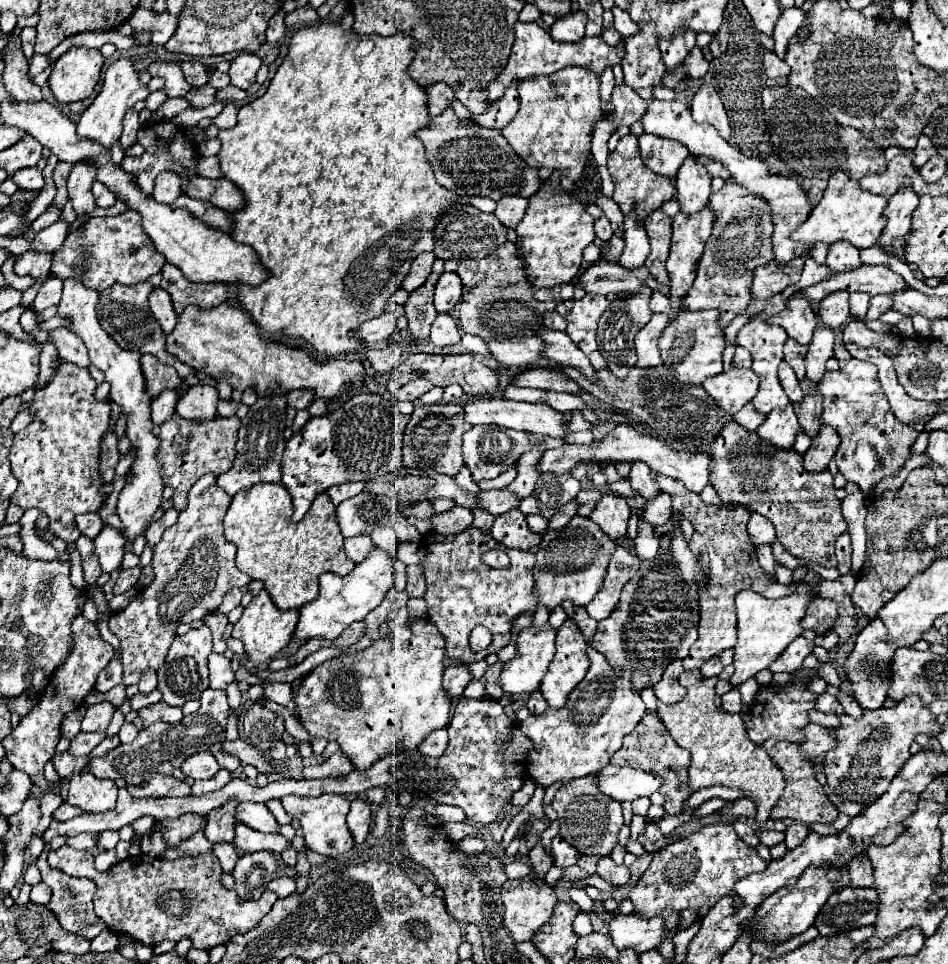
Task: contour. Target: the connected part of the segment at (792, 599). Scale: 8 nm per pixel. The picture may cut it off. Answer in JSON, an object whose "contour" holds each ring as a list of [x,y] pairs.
{"contour":[[[800,583],[790,595],[784,595],[780,599],[758,599],[756,605],[742,605],[742,591],[736,595],[736,611],[738,611],[738,643],[734,647],[734,665],[736,671],[730,677],[732,685],[738,685],[750,677],[754,677],[758,671],[768,669],[776,657],[796,639],[802,635],[800,619],[804,617],[808,605],[816,599],[816,593],[810,585]]]}

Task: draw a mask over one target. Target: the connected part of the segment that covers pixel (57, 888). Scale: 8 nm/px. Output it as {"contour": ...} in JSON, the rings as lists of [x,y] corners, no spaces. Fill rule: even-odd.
{"contour":[[[46,843],[42,855],[40,855],[38,861],[36,861],[36,867],[38,867],[40,873],[42,873],[42,881],[44,881],[46,885],[50,885],[50,889],[52,889],[52,899],[50,899],[50,903],[48,903],[48,909],[56,915],[58,923],[62,925],[62,929],[72,931],[72,933],[76,933],[76,935],[80,935],[80,937],[84,937],[84,939],[94,939],[100,931],[106,929],[104,921],[100,921],[100,917],[96,917],[94,907],[92,907],[92,895],[94,895],[96,887],[94,887],[94,883],[88,881],[88,879],[72,879],[72,877],[64,875],[62,871],[52,869],[52,867],[46,863],[50,850],[50,843]]]}

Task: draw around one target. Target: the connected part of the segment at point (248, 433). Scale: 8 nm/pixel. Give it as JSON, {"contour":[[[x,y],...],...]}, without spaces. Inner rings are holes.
{"contour":[[[268,395],[258,397],[250,407],[248,415],[242,419],[242,427],[238,433],[238,453],[232,469],[218,477],[218,485],[228,493],[236,495],[240,489],[248,489],[254,483],[280,483],[280,457],[284,451],[284,429],[286,429],[286,397],[284,395]]]}

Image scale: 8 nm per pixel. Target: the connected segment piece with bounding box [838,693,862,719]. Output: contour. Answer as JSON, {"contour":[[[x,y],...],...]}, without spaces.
{"contour":[[[838,693],[838,699],[840,699],[840,703],[844,705],[844,709],[846,709],[846,713],[850,717],[854,717],[854,719],[860,719],[862,717],[862,707],[852,697],[848,697],[844,693]]]}

